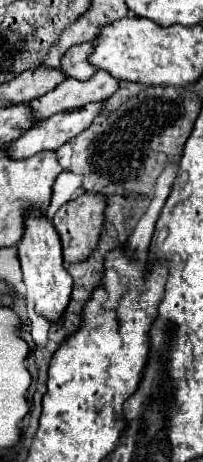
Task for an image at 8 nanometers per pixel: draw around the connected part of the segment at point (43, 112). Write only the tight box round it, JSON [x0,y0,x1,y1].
[28,71,118,121]

